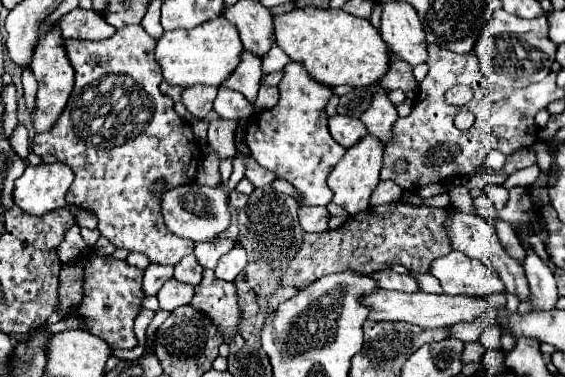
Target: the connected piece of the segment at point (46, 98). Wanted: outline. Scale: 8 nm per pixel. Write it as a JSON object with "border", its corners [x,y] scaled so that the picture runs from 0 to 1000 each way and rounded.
{"border":[[[96,61],[88,82],[74,98],[74,109],[64,125],[64,146],[57,162],[57,188],[67,210],[67,252],[64,252],[64,294],[57,305],[57,332],[67,353],[88,347],[99,316],[106,310],[110,289],[117,284],[117,268],[124,257],[124,241],[131,231],[131,183],[124,178],[124,156],[113,130],[110,88],[103,82],[103,66]]]}

